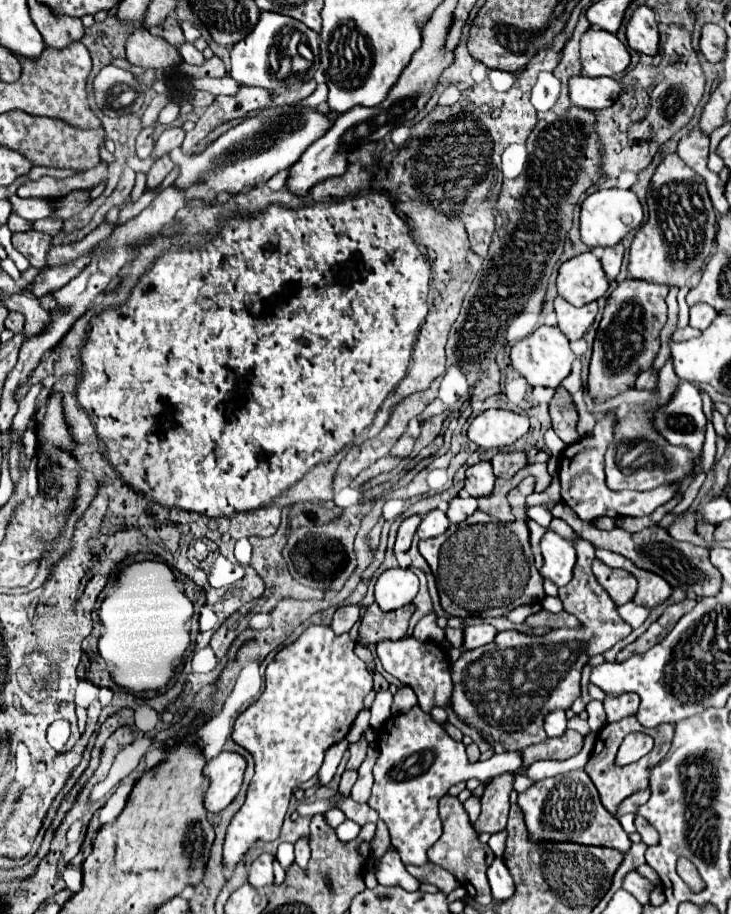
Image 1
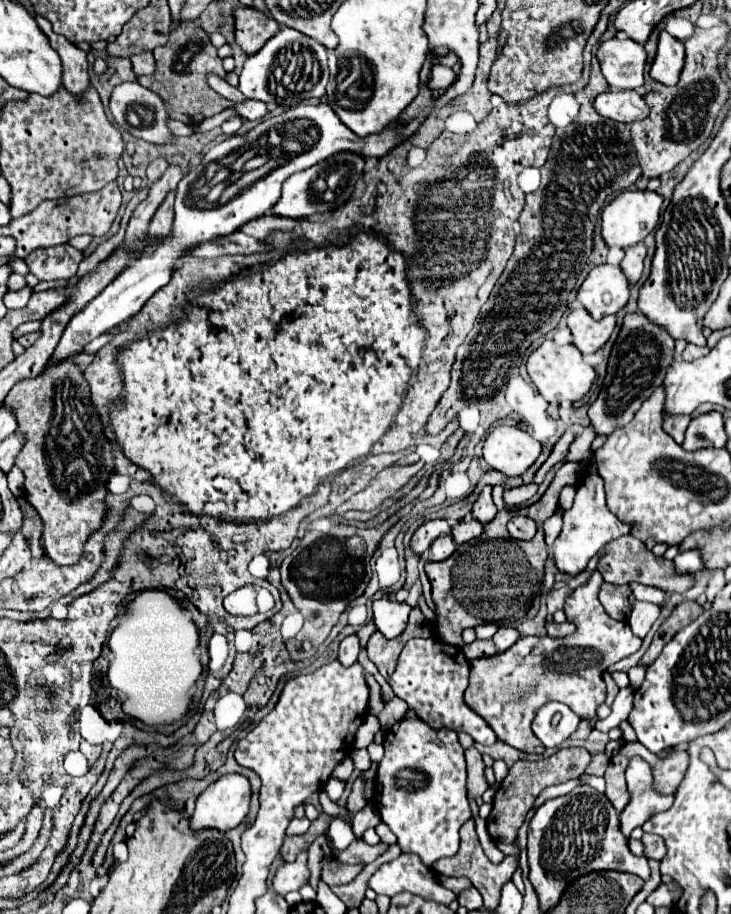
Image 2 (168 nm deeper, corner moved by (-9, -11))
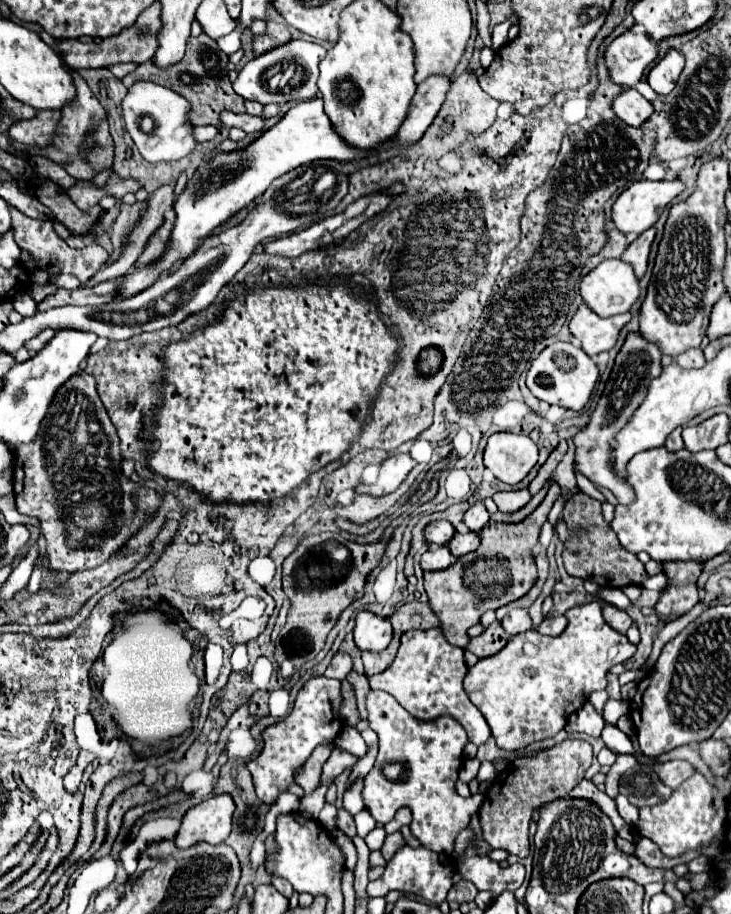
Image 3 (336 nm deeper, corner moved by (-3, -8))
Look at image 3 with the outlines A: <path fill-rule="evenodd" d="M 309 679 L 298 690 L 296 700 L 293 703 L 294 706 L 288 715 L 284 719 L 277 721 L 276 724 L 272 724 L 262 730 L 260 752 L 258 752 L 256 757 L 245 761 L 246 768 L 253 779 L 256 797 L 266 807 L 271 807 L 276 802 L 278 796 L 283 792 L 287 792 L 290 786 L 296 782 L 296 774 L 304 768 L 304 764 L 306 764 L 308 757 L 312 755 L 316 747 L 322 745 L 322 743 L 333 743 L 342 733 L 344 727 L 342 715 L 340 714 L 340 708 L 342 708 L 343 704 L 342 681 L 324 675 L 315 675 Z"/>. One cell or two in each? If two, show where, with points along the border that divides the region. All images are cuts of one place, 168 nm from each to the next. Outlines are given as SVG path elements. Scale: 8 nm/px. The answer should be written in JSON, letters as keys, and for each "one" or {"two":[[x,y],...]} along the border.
{"A":"one"}

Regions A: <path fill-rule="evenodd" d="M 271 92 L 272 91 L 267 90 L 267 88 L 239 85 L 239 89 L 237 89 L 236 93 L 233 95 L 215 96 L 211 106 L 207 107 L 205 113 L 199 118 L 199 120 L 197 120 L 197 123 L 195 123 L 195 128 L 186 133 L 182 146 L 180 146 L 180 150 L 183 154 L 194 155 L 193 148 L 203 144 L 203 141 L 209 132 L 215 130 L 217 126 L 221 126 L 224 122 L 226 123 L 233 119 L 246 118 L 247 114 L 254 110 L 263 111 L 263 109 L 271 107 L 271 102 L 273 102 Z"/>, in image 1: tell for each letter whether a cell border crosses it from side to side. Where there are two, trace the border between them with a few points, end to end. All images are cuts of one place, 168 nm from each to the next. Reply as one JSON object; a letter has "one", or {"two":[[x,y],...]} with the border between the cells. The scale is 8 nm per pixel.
{"A":"one"}

